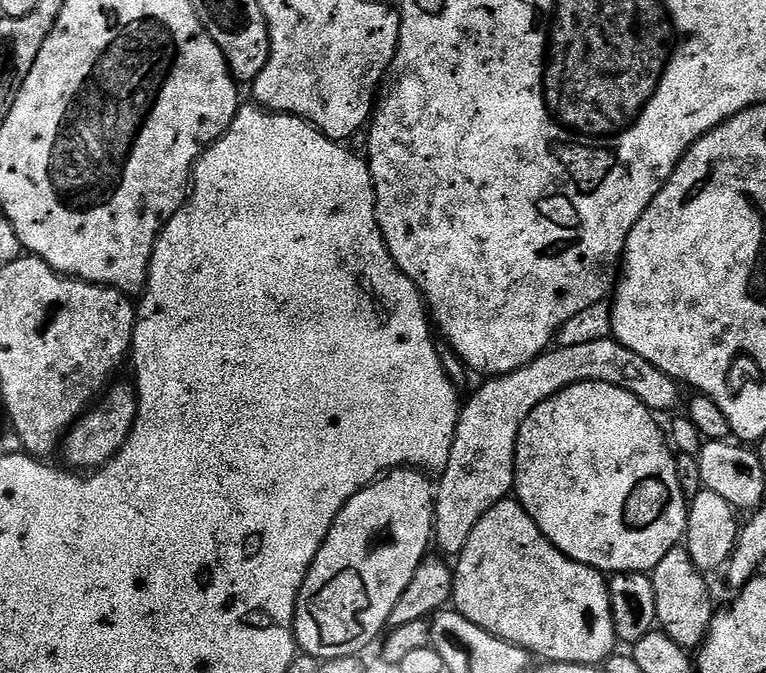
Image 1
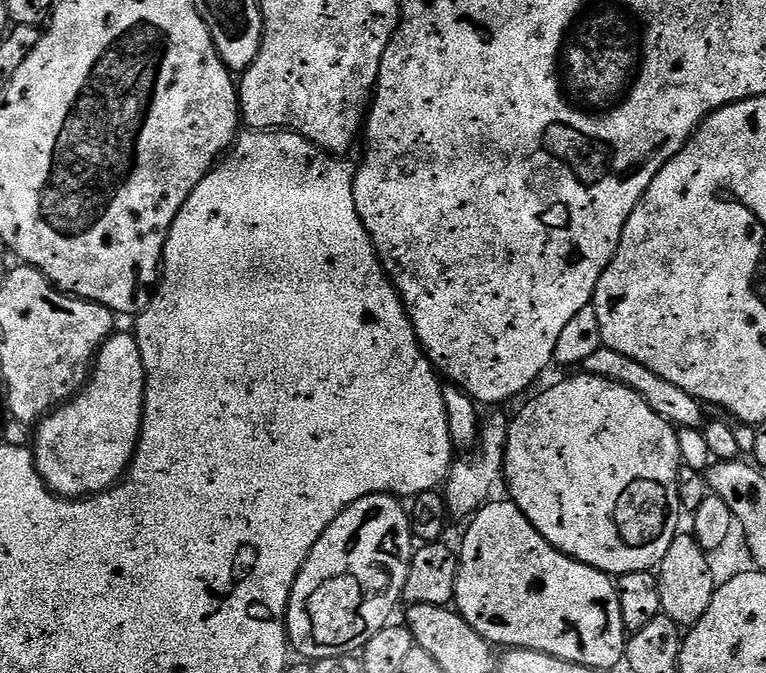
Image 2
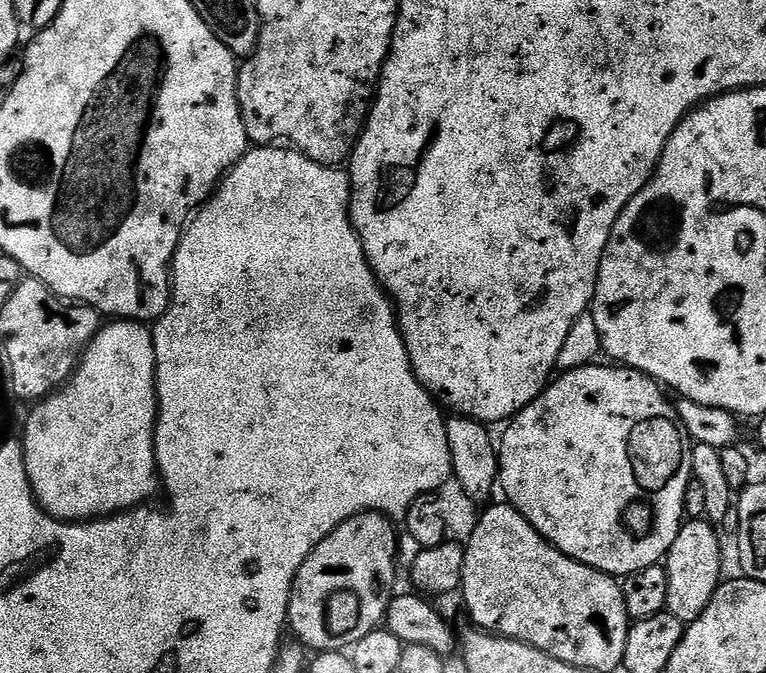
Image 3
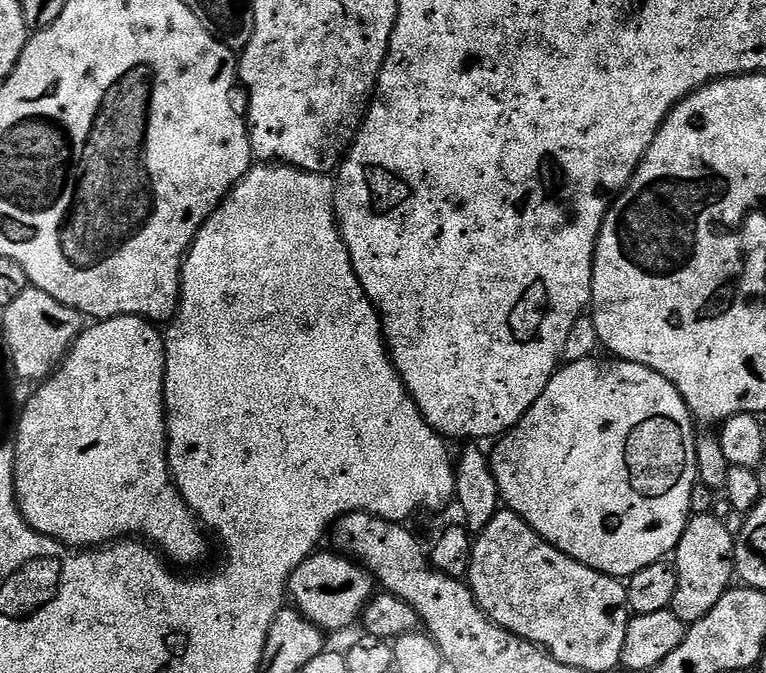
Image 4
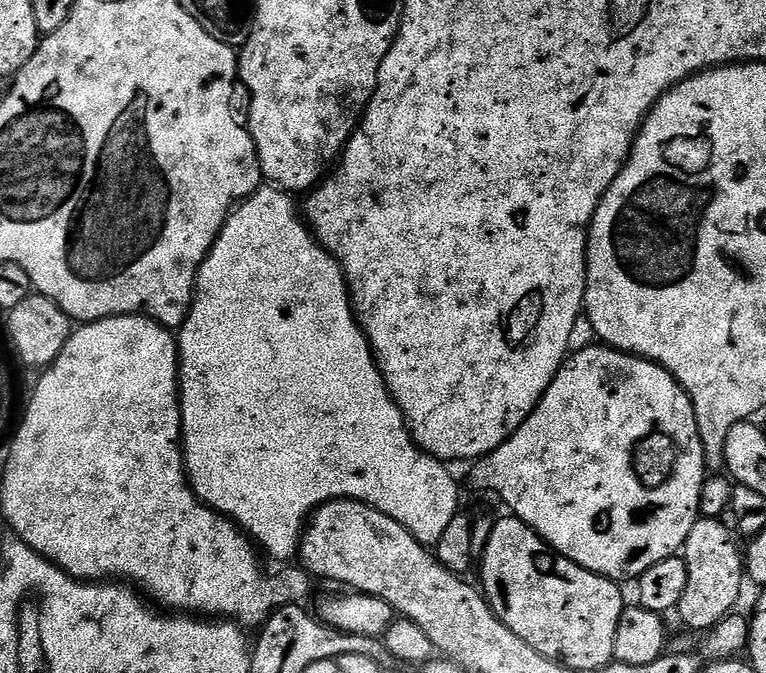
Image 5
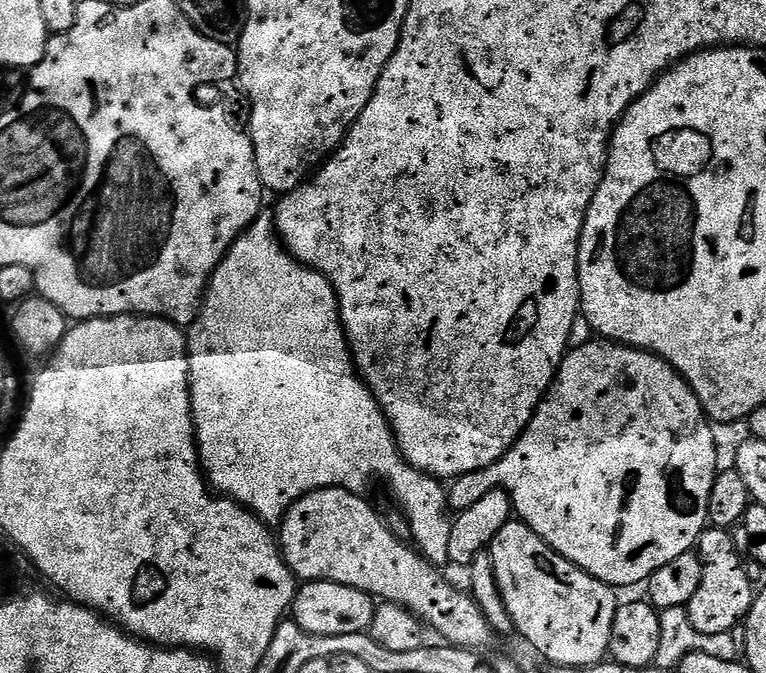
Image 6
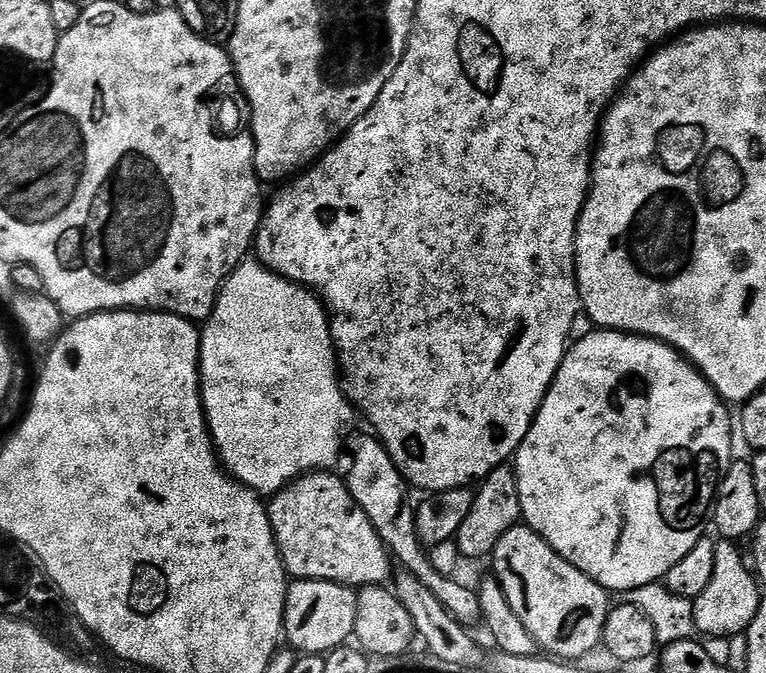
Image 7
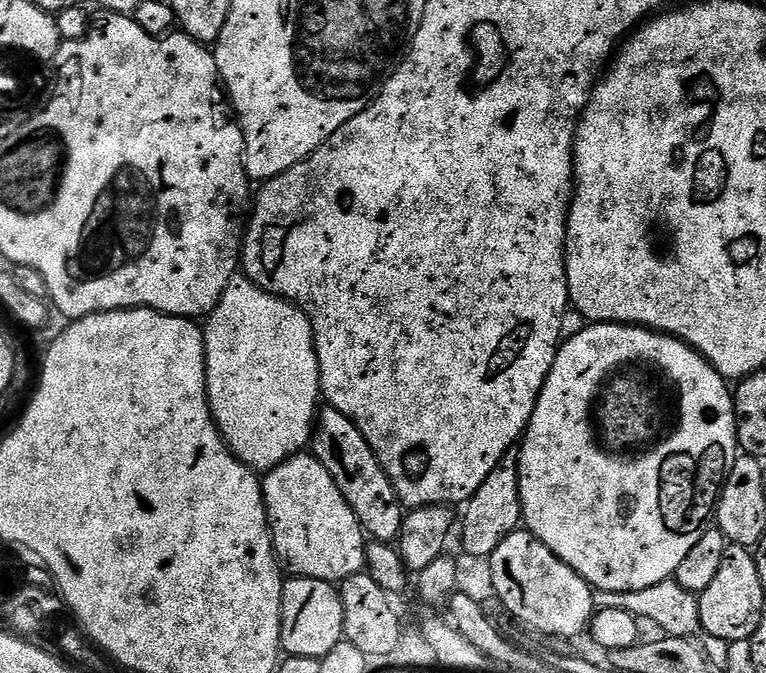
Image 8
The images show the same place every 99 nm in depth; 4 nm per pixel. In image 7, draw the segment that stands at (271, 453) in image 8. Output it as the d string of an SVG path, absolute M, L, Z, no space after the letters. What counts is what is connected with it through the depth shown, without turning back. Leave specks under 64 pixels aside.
M246 258L234 269L231 276L225 280L223 286L220 288L220 293L216 299L216 305L214 310L210 314L208 320L203 321L202 331L200 334L200 401L204 404L204 420L208 423L208 433L212 436L212 442L216 449L217 456L220 457L221 465L226 469L229 476L233 480L237 480L239 484L244 484L248 488L252 488L255 492L259 492L261 497L271 498L291 484L293 480L297 480L300 476L306 476L309 472L317 470L332 470L335 469L335 464L340 460L340 452L342 456L342 449L346 444L346 435L344 431L348 428L348 423L351 422L352 416L354 417L354 409L352 403L344 397L344 389L342 387L342 381L338 371L338 361L336 359L336 348L332 345L332 326L328 323L328 311L324 307L324 301L321 297L317 296L315 292L304 287L303 284L295 284L293 280L288 280L284 276L280 276L277 272L272 272L269 268L265 268L259 260L255 258Z

